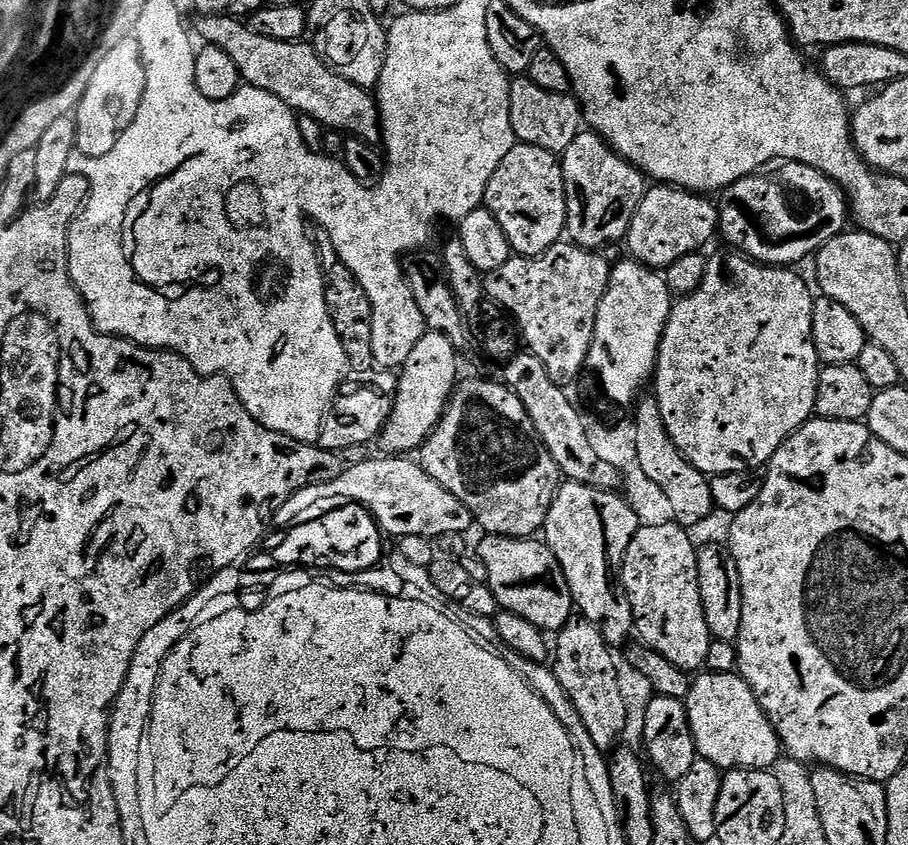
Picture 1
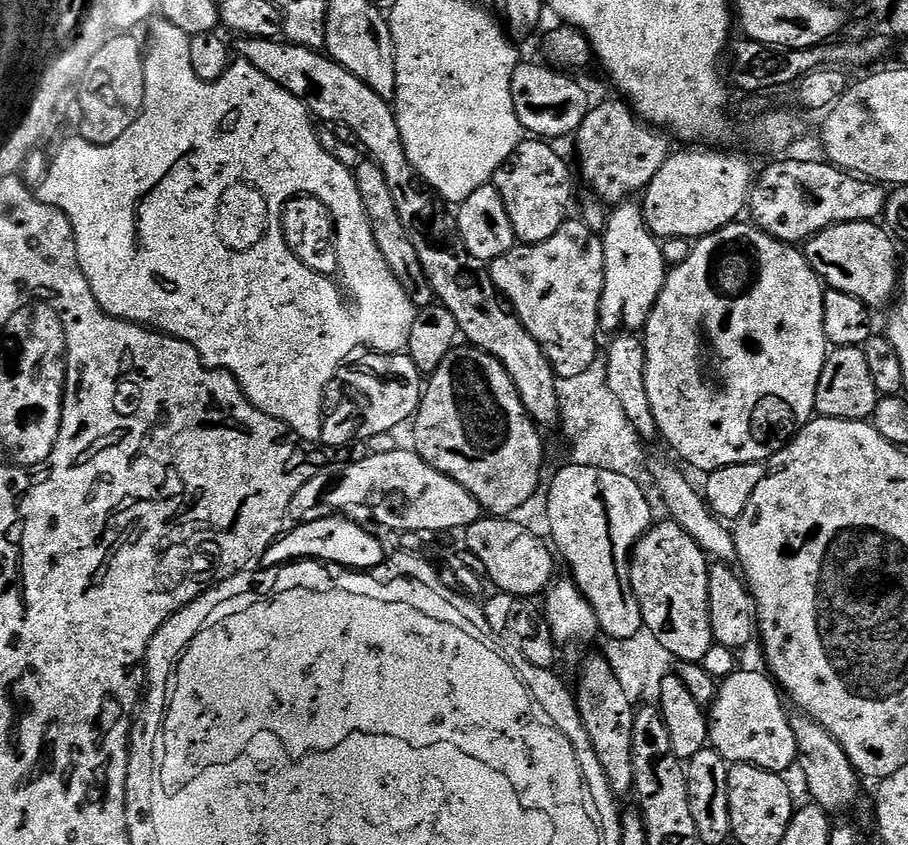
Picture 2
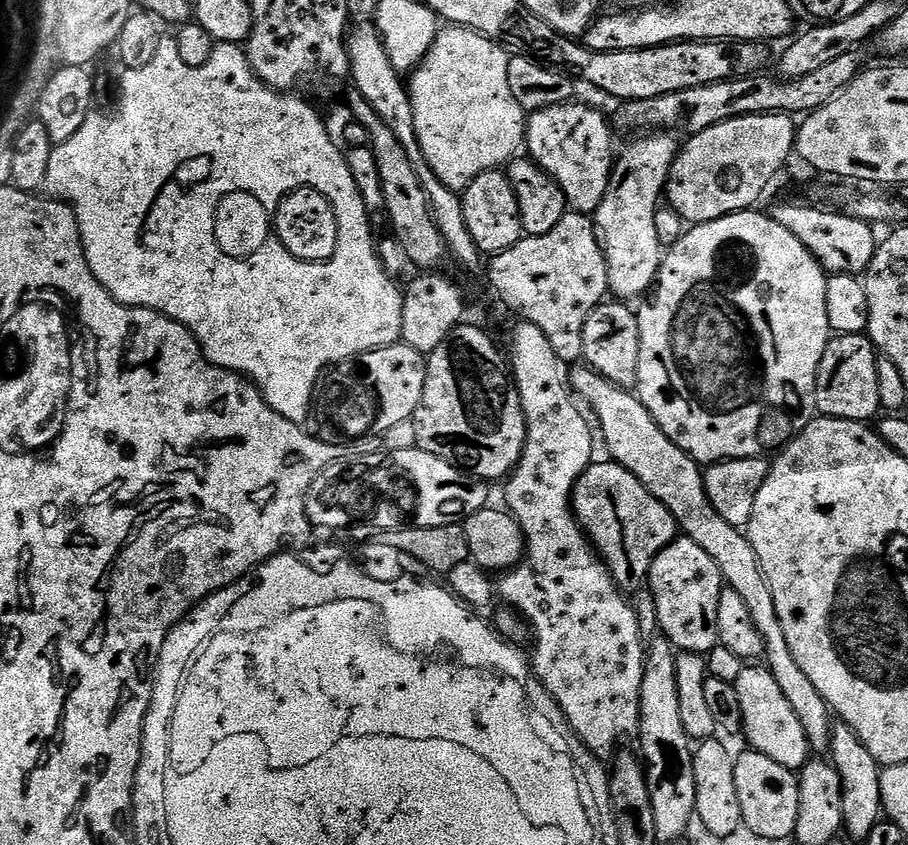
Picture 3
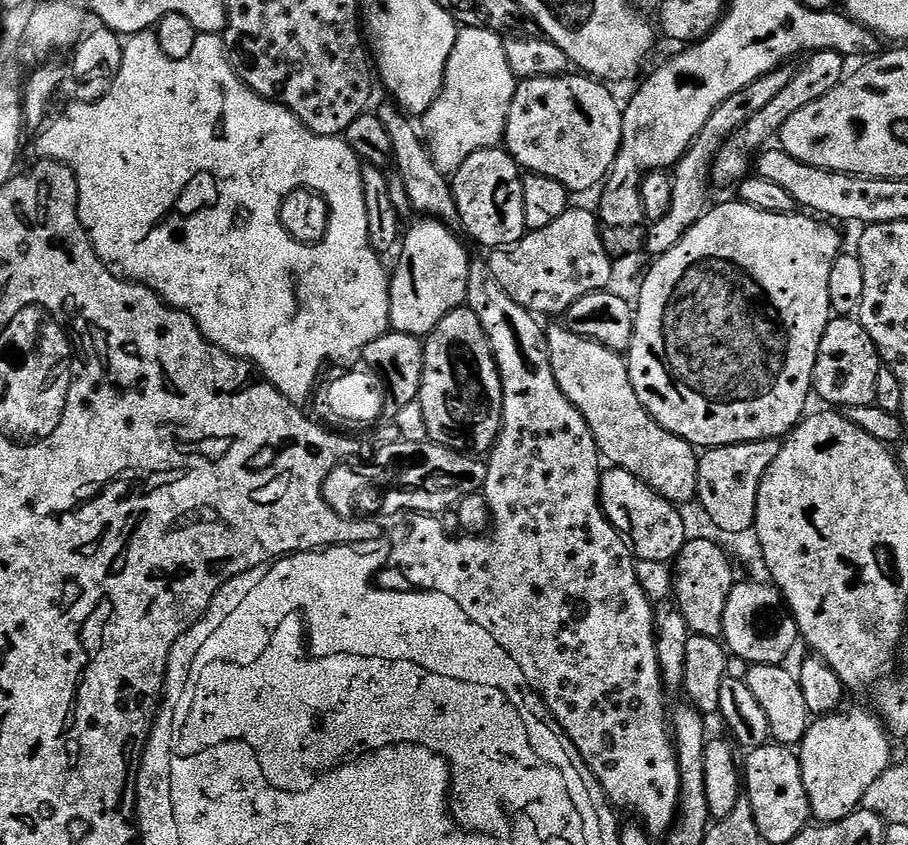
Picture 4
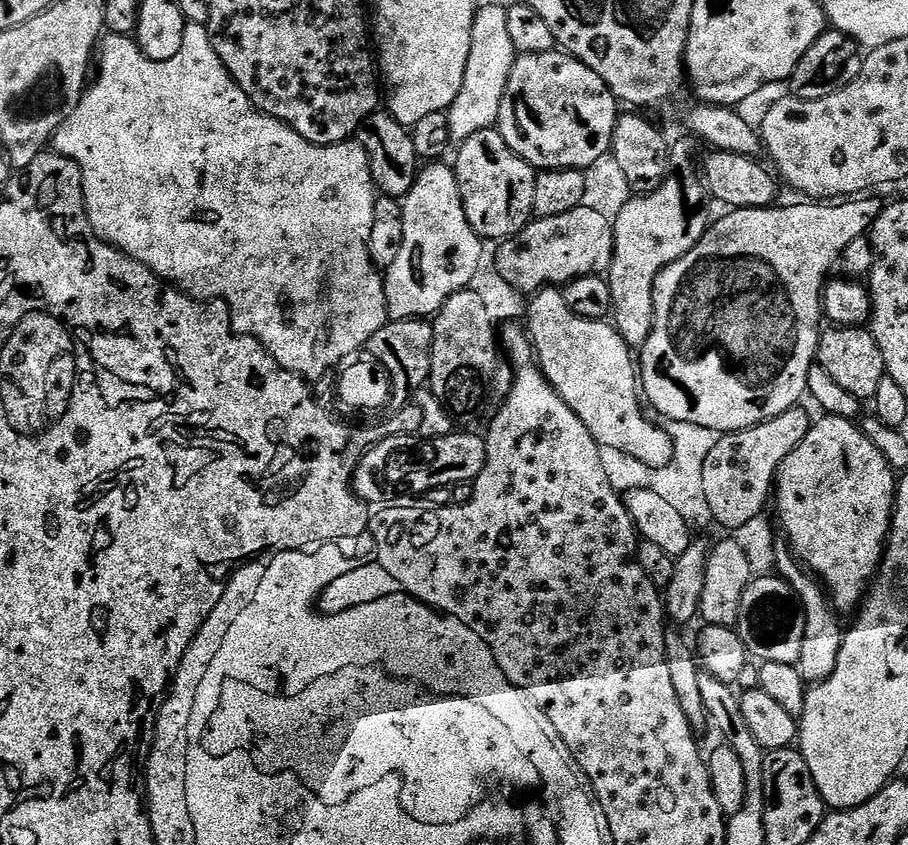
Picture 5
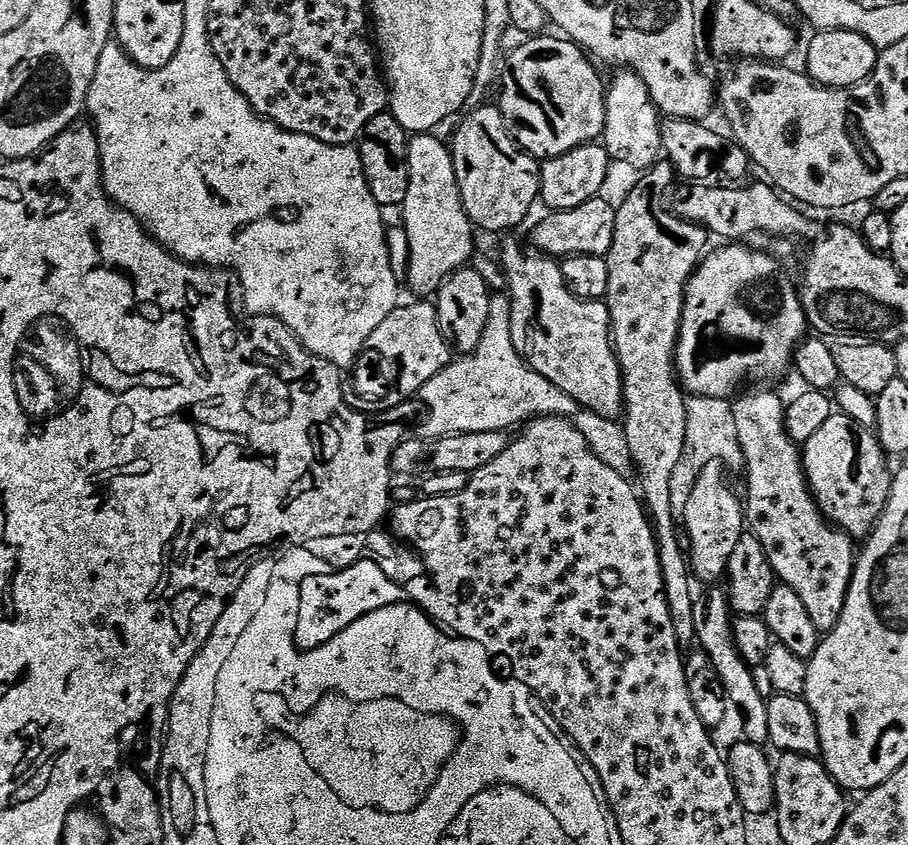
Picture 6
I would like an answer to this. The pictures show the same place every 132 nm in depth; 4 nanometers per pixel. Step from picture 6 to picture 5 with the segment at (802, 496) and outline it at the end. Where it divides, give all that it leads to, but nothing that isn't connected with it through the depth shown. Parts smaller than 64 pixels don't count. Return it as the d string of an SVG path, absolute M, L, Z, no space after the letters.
M787 543L775 545L774 568L780 579L796 591L806 618L806 631L802 637L802 654L798 665L802 678L808 686L821 684L823 680L830 678L830 674L834 674L834 666L838 666L838 650L842 650L846 631L845 625L840 625L841 613L836 611L832 597L828 595L823 583L793 556Z

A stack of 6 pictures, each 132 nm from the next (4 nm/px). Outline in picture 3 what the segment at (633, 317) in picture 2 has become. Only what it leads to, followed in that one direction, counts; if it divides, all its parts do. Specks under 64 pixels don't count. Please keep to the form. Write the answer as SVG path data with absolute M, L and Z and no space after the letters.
M667 131L637 136L640 137L624 153L621 151L613 163L605 197L594 213L608 263L608 291L624 302L632 302L635 296L643 297L655 285L660 272L662 245L658 242L654 218L656 209L661 207L662 193L667 189L668 175L678 151L678 140L676 144L672 137L675 135Z

